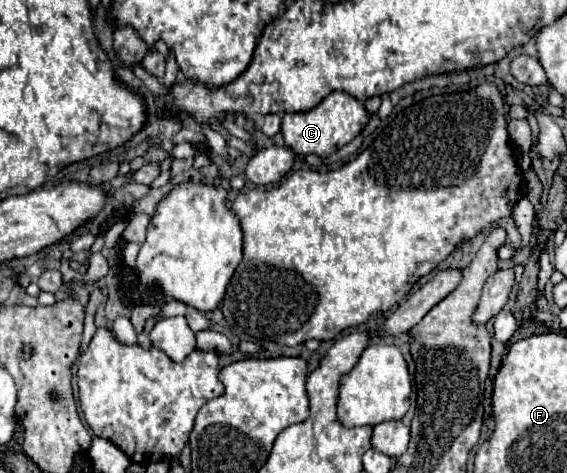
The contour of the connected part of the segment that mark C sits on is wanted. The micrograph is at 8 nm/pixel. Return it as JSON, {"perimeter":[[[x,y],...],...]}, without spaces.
{"perimeter":[[[331,92],[311,112],[285,114],[281,122],[281,134],[285,138],[285,146],[291,148],[295,154],[329,156],[335,150],[347,146],[365,128],[367,122],[369,114],[359,100],[355,100],[347,92]]]}

